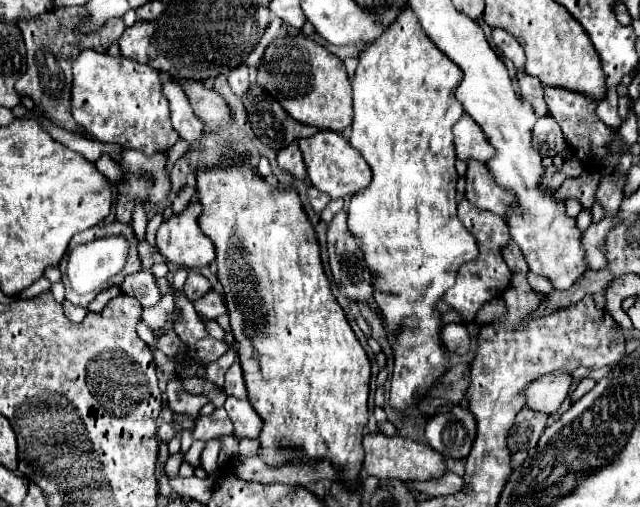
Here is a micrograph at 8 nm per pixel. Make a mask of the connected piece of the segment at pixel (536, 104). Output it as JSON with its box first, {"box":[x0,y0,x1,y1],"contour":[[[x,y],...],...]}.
{"box":[517,72,549,116],"contour":[[[519,72],[517,78],[519,78],[521,98],[527,100],[527,102],[535,108],[535,114],[537,114],[537,116],[549,116],[545,98],[543,98],[543,84],[541,84],[537,78],[527,76],[525,72]]]}

